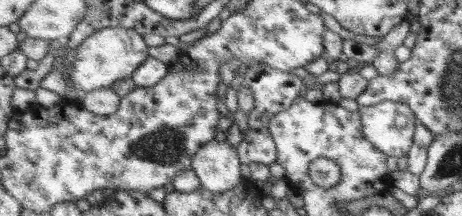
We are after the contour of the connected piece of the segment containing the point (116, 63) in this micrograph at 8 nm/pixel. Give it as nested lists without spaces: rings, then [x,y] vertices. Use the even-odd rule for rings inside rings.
[[[103,28],[88,37],[76,52],[72,65],[72,81],[83,93],[97,89],[112,88],[117,81],[134,75],[150,58],[150,47],[145,37],[135,29]]]

